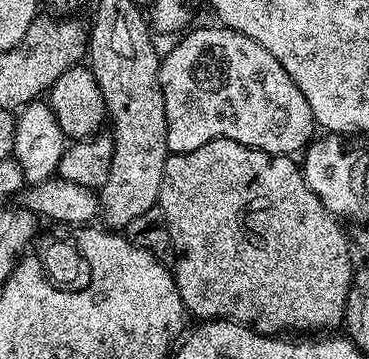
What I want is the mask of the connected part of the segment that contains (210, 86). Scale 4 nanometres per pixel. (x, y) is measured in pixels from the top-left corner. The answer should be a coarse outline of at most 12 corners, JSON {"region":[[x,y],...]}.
{"region":[[191,29],[158,68],[171,154],[294,156],[304,92],[256,40]]}

